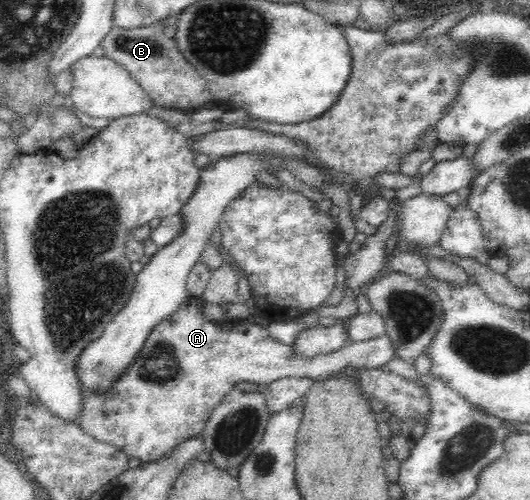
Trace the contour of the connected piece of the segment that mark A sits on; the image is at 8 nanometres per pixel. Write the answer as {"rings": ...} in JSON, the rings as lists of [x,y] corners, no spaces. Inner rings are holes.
{"rings":[[[185,303],[175,313],[166,317],[149,335],[139,359],[115,383],[114,391],[107,396],[97,396],[84,387],[83,417],[77,425],[97,441],[122,449],[129,457],[138,457],[141,463],[157,464],[173,455],[173,451],[205,431],[213,409],[230,393],[239,381],[268,384],[279,378],[327,378],[348,369],[377,369],[396,359],[398,347],[387,334],[365,341],[353,341],[325,355],[306,357],[298,353],[293,344],[274,339],[266,326],[257,325],[254,319],[232,319],[224,313],[223,319],[214,322],[203,317],[198,305]]]}

